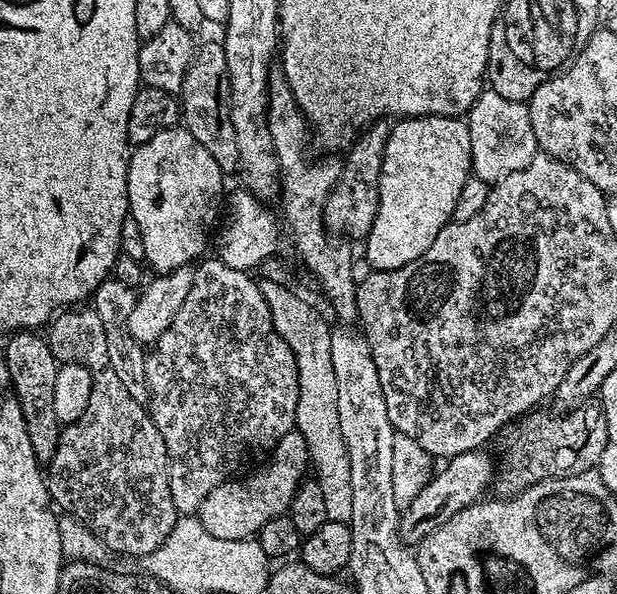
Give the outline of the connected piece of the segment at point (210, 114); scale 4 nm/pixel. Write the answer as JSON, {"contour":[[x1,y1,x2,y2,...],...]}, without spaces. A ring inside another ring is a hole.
{"contour":[[222,41,207,42,204,46,202,43,196,49,177,97,181,103,181,126,193,134,224,172,238,171,237,132,233,132,231,85]]}

